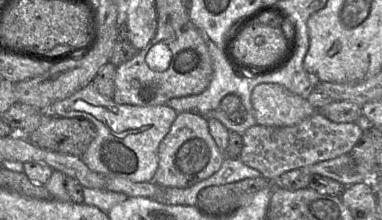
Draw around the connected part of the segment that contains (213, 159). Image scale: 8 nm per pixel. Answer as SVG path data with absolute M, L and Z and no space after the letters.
M180 112L159 145L158 167L150 182L163 187L188 188L215 174L224 159L225 154L210 134L206 117L196 112Z

